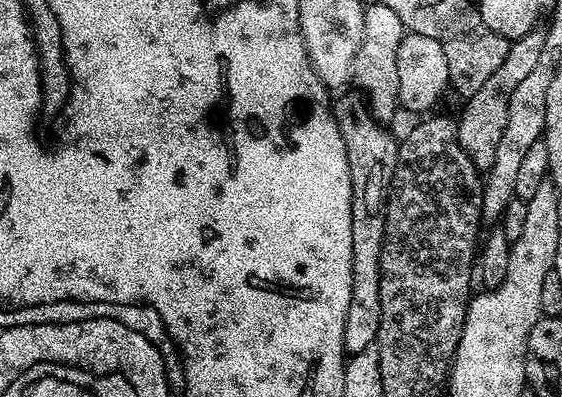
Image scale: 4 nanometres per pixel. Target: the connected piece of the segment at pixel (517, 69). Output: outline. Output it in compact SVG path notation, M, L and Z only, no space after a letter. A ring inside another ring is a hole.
M538 27L527 31L527 35L523 35L518 41L512 42L507 51L507 59L503 59L503 64L490 75L487 83L483 83L483 87L479 87L479 91L475 91L475 95L471 95L464 102L465 110L461 117L456 118L457 138L477 169L487 171L491 163L495 163L499 142L507 127L507 111L511 111L511 94L518 89L520 81L526 75L535 71L539 54L543 52L544 38L544 28Z

